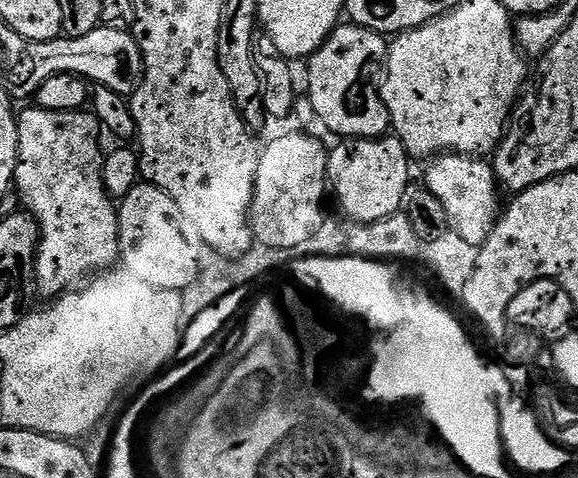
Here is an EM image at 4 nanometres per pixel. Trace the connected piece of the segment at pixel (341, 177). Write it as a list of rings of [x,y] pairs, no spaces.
[[[385,134],[374,140],[344,138],[336,149],[328,153],[327,183],[330,192],[336,195],[340,208],[352,222],[369,224],[371,220],[381,220],[397,215],[405,207],[410,191],[408,184],[408,151],[395,135]]]

